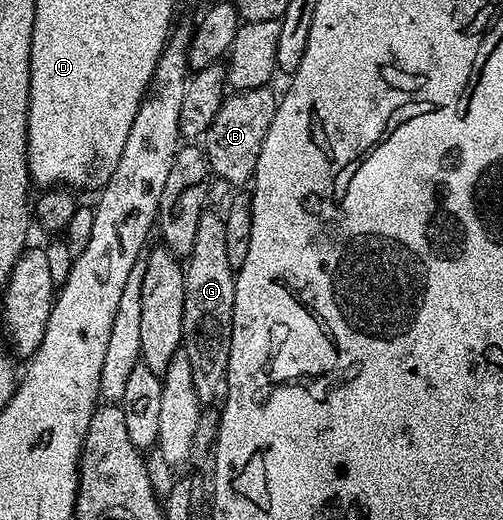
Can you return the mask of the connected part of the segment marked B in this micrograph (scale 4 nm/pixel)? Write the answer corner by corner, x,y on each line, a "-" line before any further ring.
265,86
237,91
225,97
214,122
204,135
204,153
215,177
218,175
232,184
240,184
236,186
242,186
246,181
249,183
255,177
258,154
279,104
277,93
274,94
272,90

